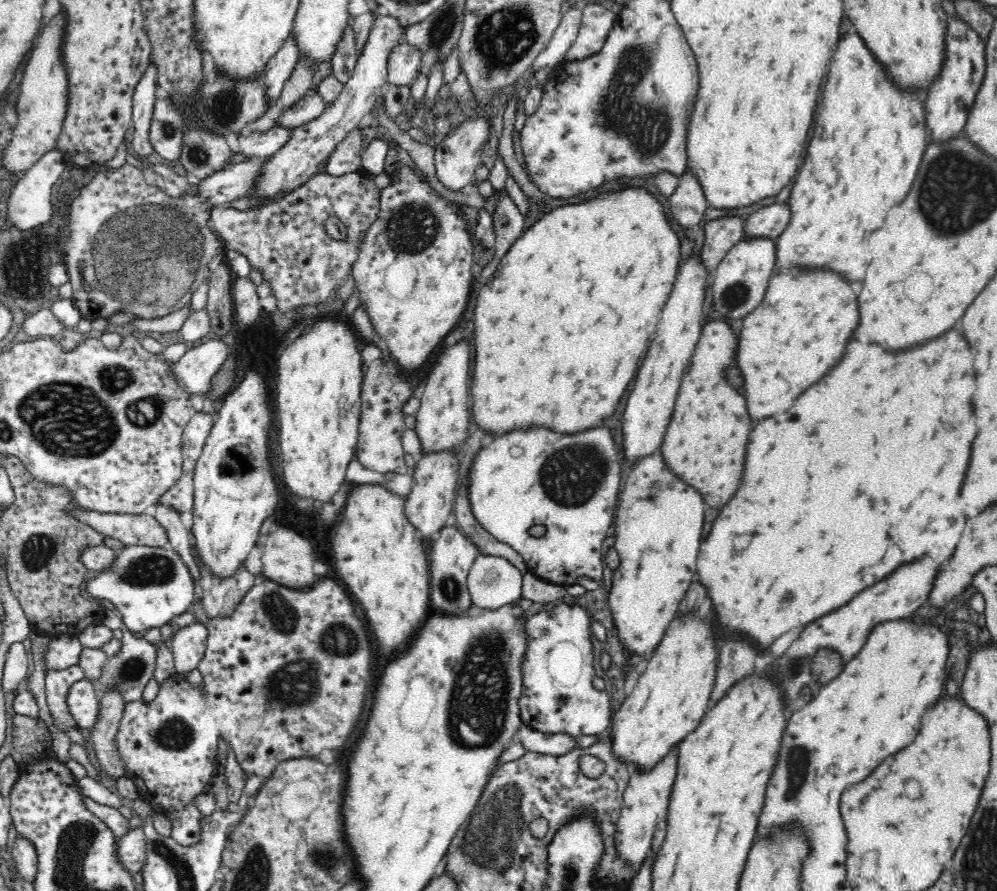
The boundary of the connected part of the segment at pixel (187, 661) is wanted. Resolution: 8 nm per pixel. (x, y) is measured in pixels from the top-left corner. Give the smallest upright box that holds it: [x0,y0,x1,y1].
[169,621,208,672]

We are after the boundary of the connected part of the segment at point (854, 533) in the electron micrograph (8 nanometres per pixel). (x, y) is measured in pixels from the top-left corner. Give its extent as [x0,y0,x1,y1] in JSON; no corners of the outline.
[696,330,978,654]

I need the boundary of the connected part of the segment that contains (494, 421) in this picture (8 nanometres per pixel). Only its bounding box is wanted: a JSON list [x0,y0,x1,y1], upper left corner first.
[471,188,680,434]

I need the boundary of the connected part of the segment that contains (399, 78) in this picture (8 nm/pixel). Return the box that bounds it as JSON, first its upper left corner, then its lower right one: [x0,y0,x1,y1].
[387,42,421,86]

